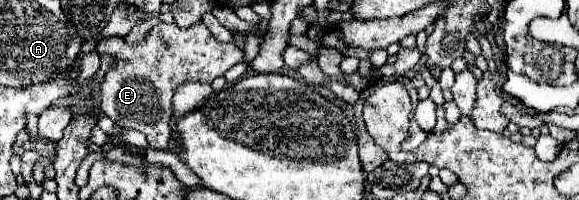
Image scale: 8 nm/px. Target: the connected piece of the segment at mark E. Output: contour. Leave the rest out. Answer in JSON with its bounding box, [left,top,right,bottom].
[95,21,243,151]

